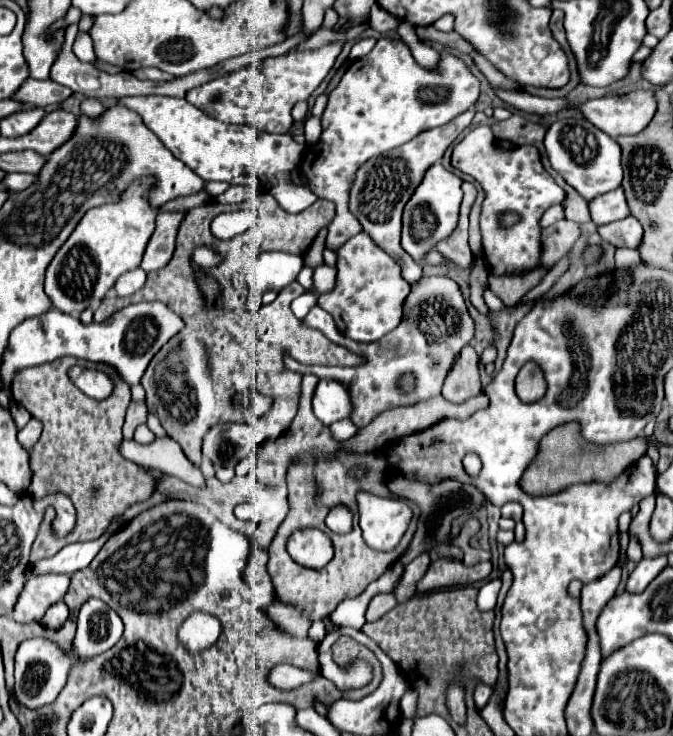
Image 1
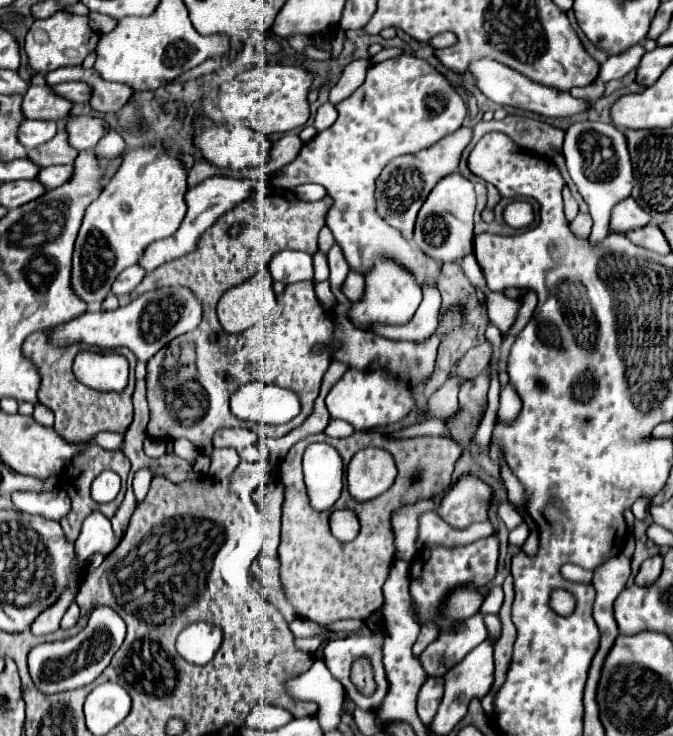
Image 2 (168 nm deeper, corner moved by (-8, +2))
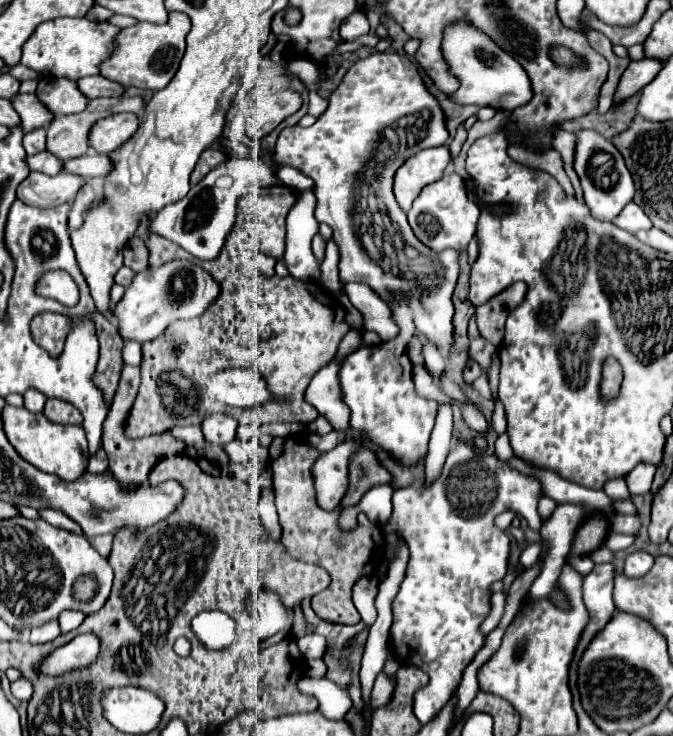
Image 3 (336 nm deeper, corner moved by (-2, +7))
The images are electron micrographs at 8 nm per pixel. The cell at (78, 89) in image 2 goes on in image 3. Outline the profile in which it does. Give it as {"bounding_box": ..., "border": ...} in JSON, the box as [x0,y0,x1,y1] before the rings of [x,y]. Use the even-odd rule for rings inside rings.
{"bounding_box":[77,76,125,98],"border":[[[89,76],[85,80],[79,80],[77,82],[81,92],[85,92],[85,96],[89,98],[117,98],[117,96],[123,96],[125,88],[113,80],[107,80],[103,76]]]}

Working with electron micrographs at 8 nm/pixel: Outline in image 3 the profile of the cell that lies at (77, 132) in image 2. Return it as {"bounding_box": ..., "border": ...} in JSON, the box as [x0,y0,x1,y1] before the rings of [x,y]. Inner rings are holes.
{"bounding_box":[89,112,139,154],"border":[[[133,112],[113,114],[105,120],[99,120],[89,134],[89,146],[95,152],[109,154],[123,146],[139,128],[139,116]]]}

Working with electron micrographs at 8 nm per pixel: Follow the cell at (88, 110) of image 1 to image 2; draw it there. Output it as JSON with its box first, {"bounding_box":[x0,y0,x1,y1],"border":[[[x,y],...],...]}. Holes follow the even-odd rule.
{"bounding_box":[95,127,125,157],"border":[[[107,127],[107,133],[103,135],[103,139],[97,143],[97,147],[95,147],[95,151],[101,155],[101,157],[115,157],[117,153],[121,153],[125,149],[125,141],[123,141],[123,137],[115,131],[115,129],[111,129],[111,127]]]}

